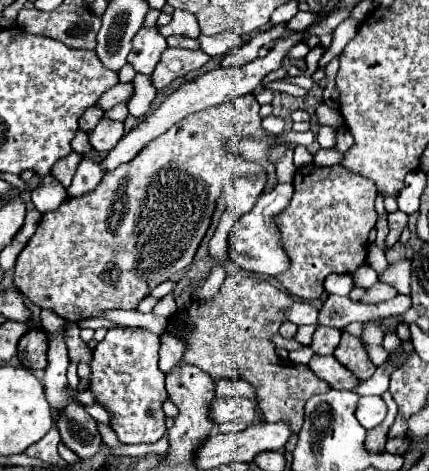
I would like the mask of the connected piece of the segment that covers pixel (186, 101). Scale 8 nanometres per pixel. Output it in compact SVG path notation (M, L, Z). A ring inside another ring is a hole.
M295 32L295 34L287 36L287 38L277 40L277 44L269 50L269 54L267 54L265 58L255 58L255 60L243 64L243 66L237 66L237 68L217 68L217 70L211 70L211 72L199 76L199 78L193 80L191 84L179 86L153 114L149 114L137 128L133 128L127 136L123 136L123 138L119 140L119 144L99 162L101 170L103 170L103 172L111 172L111 170L115 170L117 166L121 166L121 164L133 160L133 158L141 152L141 148L143 148L145 144L149 144L149 142L151 142L153 138L157 138L159 134L167 132L173 124L177 124L177 122L179 122L181 118L185 118L187 114L197 112L197 110L205 110L205 108L211 108L211 106L219 106L219 104L223 104L223 102L231 102L231 100L235 100L235 98L239 98L239 96L243 96L243 94L247 94L247 92L253 92L255 88L261 86L261 80L263 80L269 72L273 72L273 70L277 70L277 68L281 66L281 60L285 58L287 50L289 50L293 44L297 44L301 38L303 38L303 32Z

